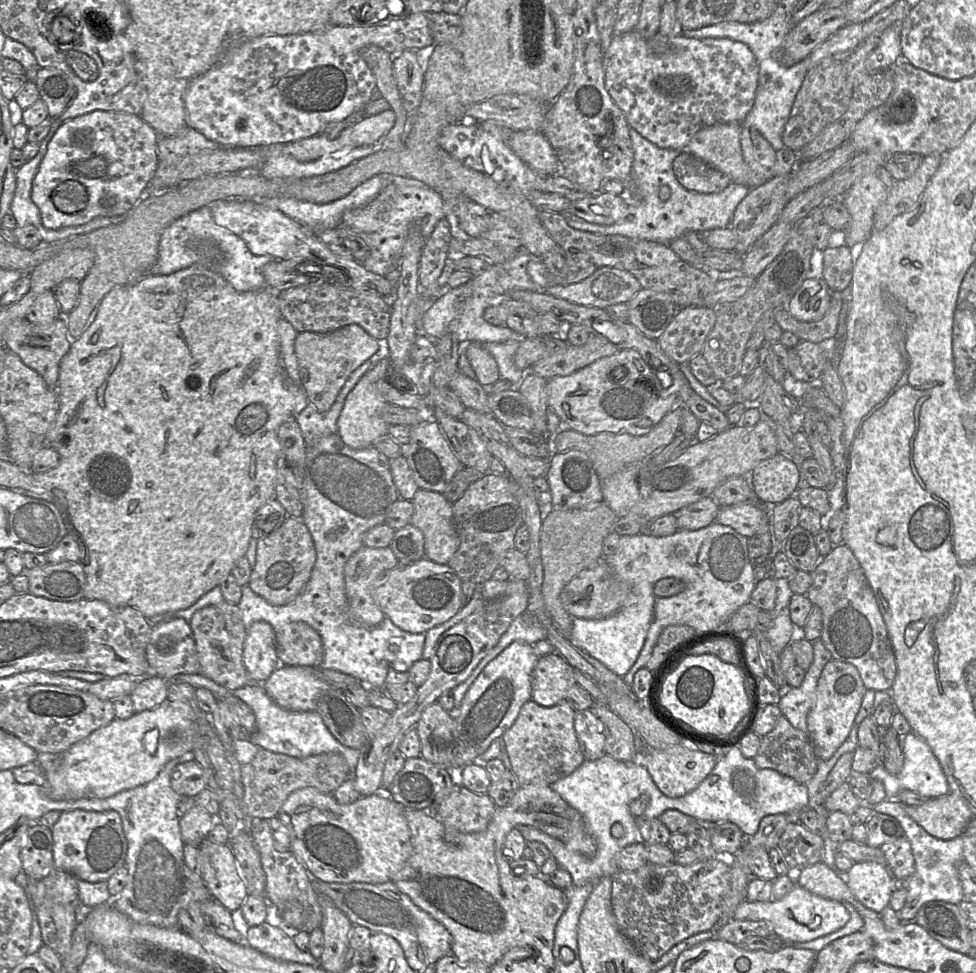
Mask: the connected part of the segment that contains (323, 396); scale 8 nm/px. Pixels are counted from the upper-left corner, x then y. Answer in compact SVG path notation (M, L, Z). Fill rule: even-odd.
M356 324L329 333L298 333L294 350L298 360L301 386L308 396L309 402L319 412L327 412L349 376L365 361L383 349L380 342Z

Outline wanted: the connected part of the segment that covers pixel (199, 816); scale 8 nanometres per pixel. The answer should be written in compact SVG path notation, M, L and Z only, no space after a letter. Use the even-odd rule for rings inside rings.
M196 803L179 822L184 844L199 846L215 823L215 817Z

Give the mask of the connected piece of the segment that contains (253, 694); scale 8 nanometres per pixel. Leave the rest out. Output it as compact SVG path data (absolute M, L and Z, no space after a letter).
M263 685L244 686L232 693L246 703L255 715L256 730L248 737L259 748L300 759L329 752L339 753L345 758L352 776L361 751L343 746L329 731L317 710L297 712L284 709L268 696Z

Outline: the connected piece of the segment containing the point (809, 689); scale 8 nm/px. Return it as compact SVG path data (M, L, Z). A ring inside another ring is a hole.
M821 639L812 641L814 659L805 673L802 684L797 688L788 687L782 691L778 703L781 715L785 716L790 724L805 733L807 716L815 704L816 687L824 666L833 659Z

